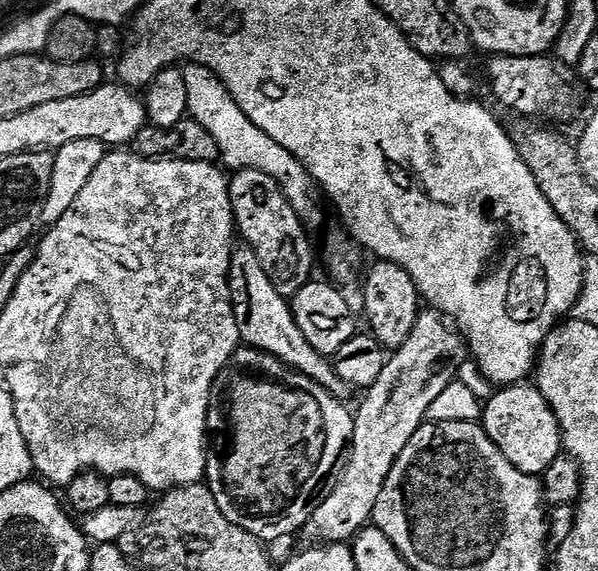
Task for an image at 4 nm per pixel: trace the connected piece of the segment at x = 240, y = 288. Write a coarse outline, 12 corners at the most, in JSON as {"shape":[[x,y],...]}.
{"shape":[[246,245],[231,252],[239,338],[347,401],[350,383],[297,329]]}

